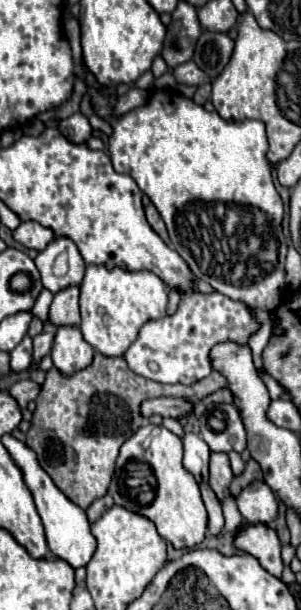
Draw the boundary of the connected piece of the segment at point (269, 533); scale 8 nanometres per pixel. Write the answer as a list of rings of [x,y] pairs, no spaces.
[[[245,524],[233,538],[233,546],[257,558],[269,574],[277,574],[273,572],[273,560],[281,560],[281,540],[277,530],[267,524]]]

